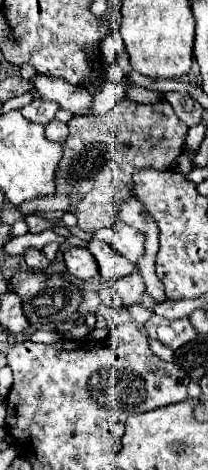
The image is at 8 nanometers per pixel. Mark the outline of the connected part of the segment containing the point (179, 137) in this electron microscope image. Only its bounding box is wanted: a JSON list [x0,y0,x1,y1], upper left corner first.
[21,100,187,232]

